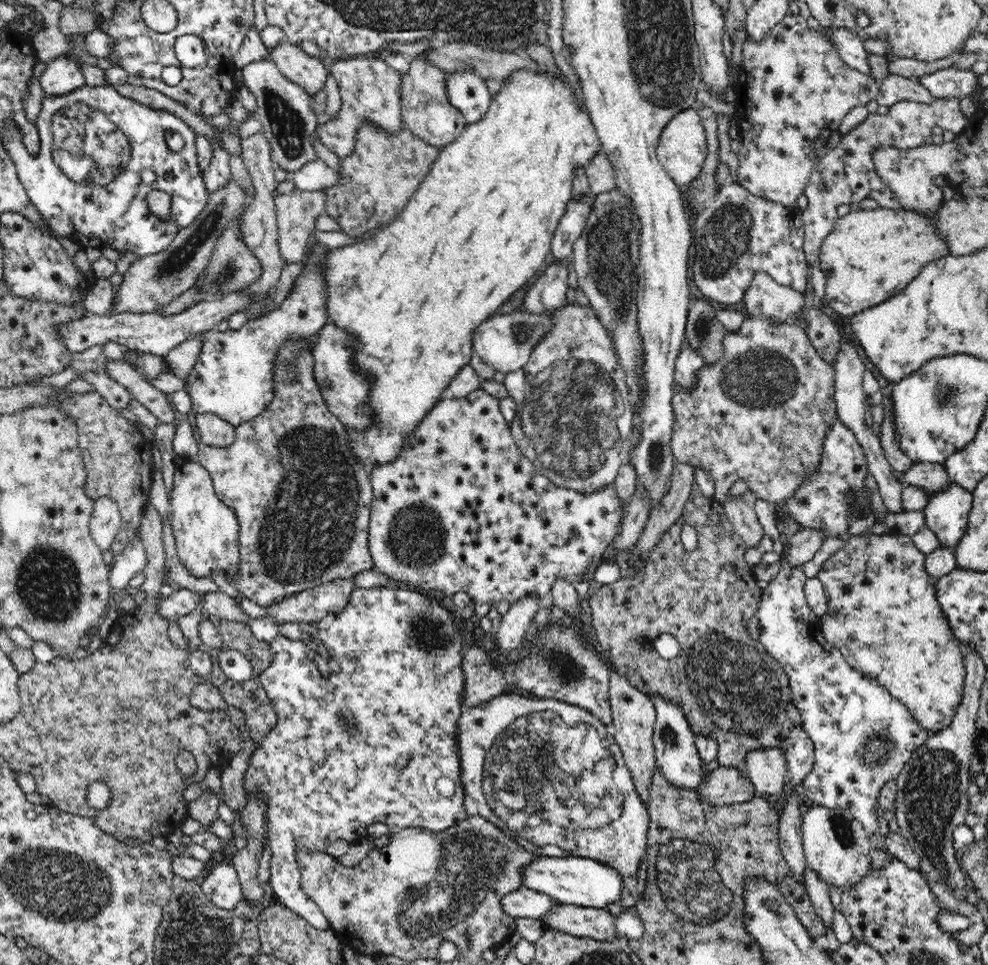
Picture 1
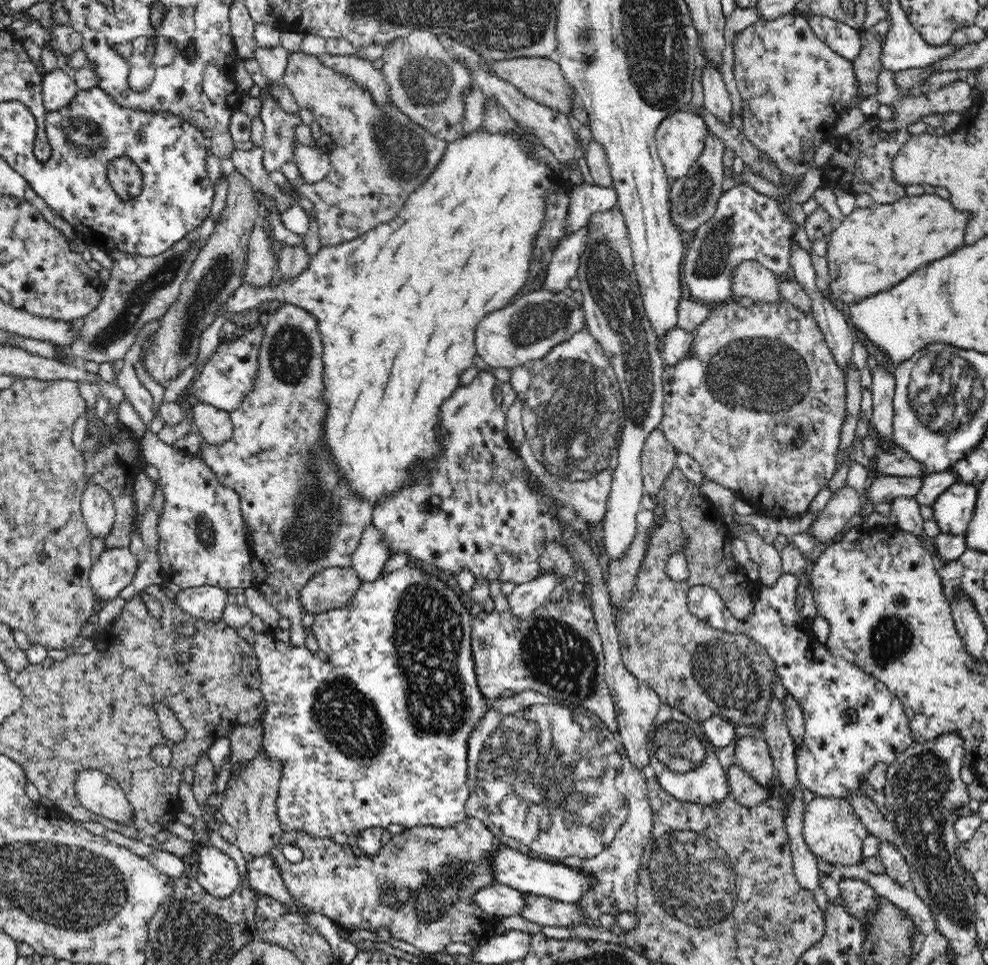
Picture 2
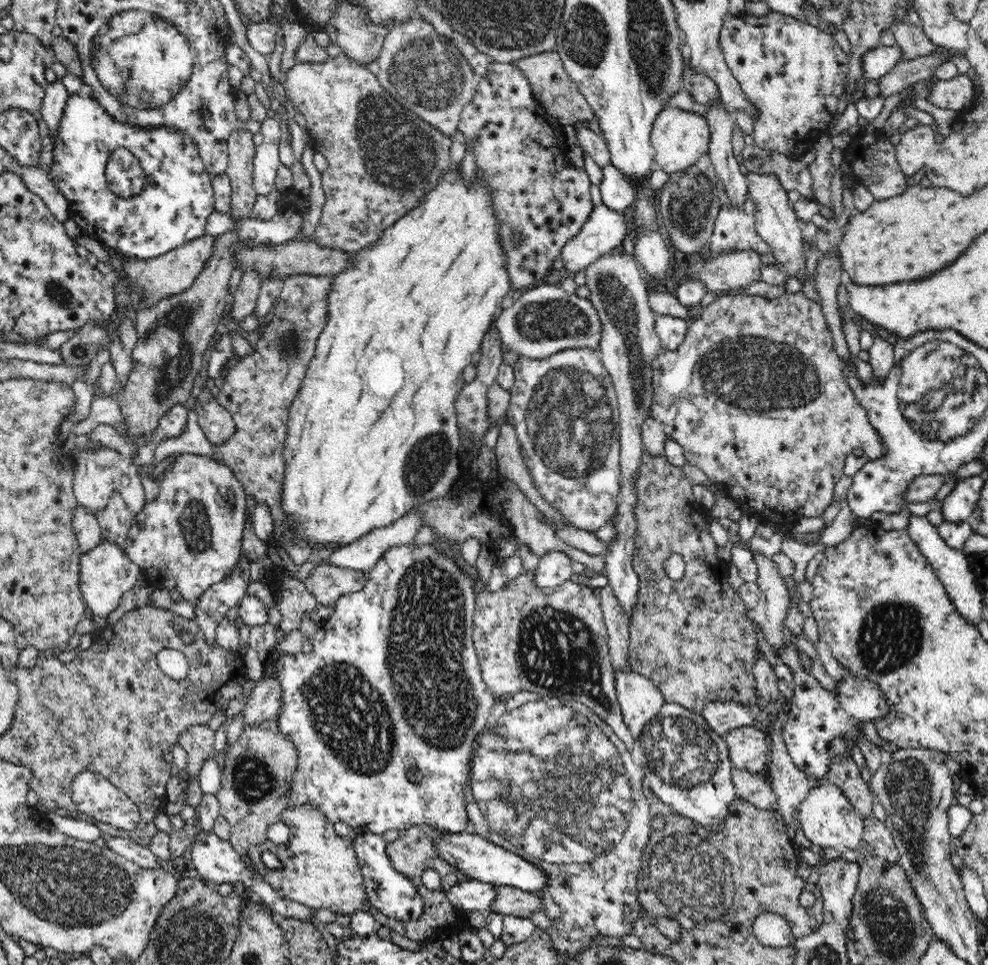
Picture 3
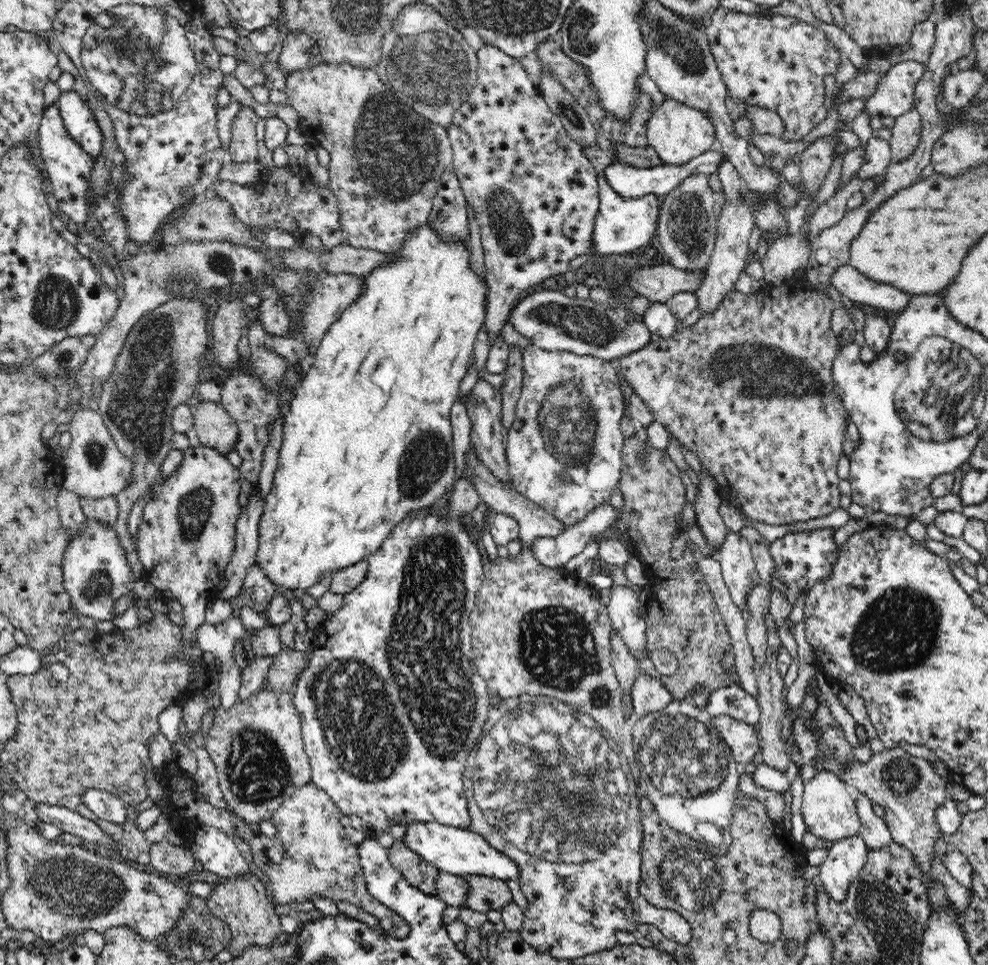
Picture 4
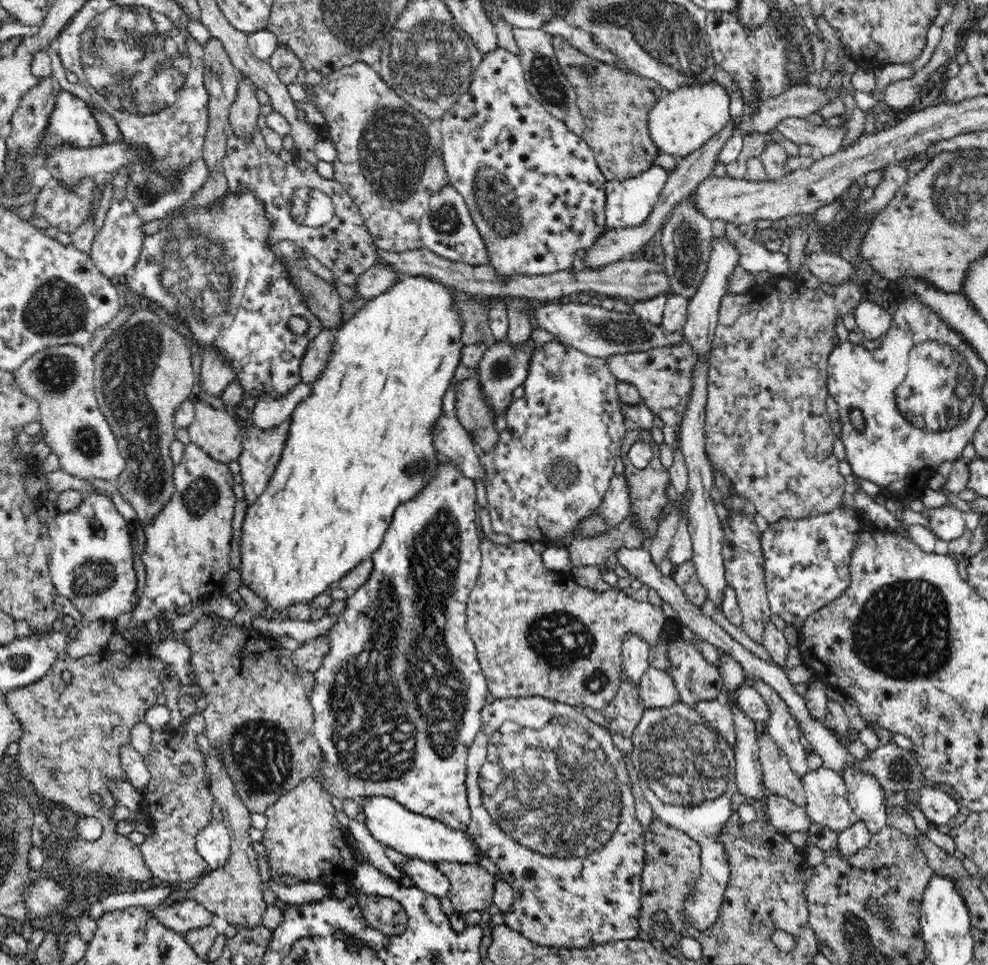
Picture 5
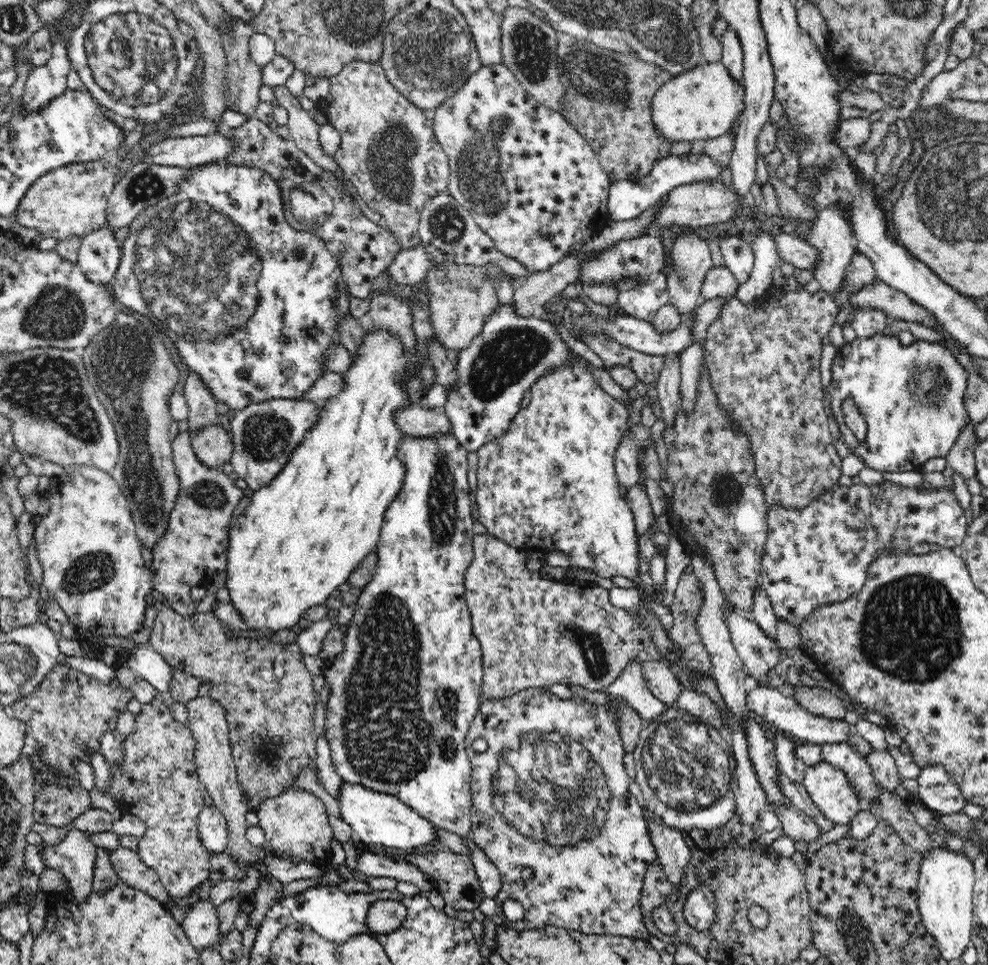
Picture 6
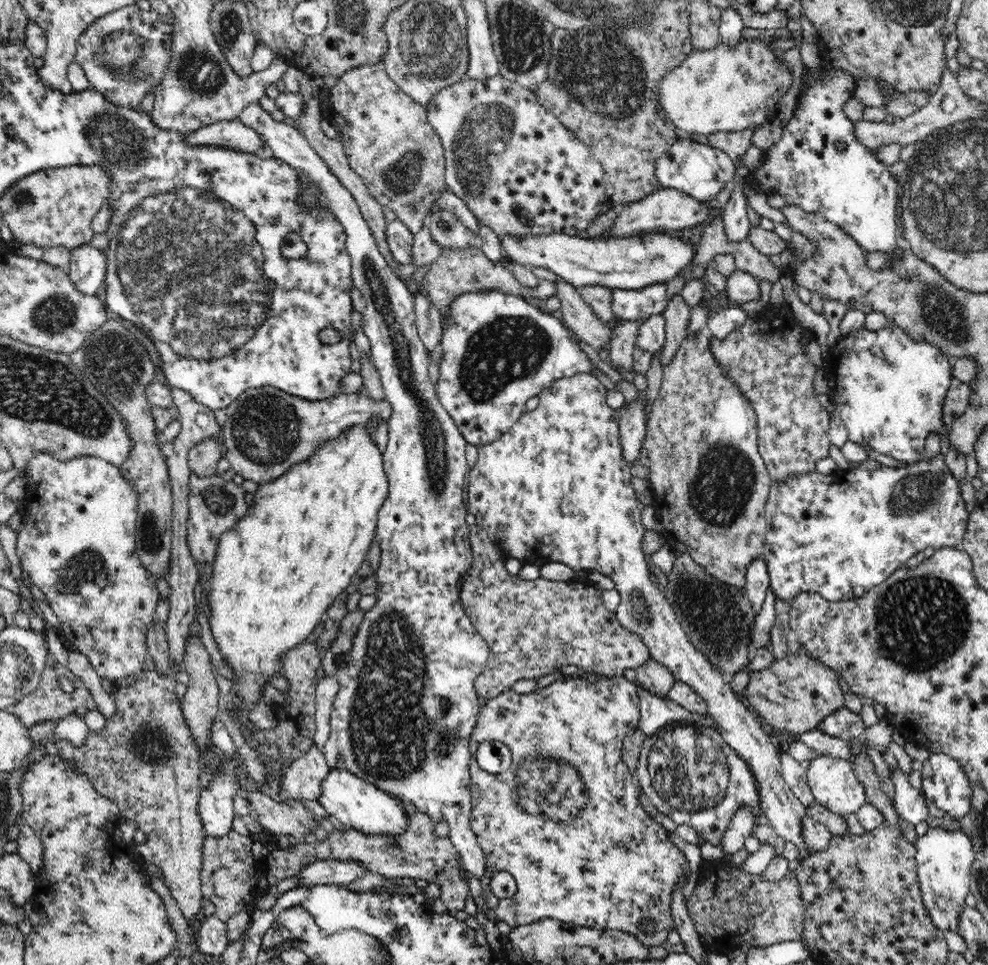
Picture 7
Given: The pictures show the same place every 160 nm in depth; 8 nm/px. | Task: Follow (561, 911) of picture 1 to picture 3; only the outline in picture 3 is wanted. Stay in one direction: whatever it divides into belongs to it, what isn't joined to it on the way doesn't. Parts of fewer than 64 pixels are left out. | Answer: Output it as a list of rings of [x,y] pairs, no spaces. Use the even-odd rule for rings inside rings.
[[[495,886],[496,900],[491,906],[493,912],[530,919],[535,912],[545,912],[545,906],[538,894],[513,886]]]

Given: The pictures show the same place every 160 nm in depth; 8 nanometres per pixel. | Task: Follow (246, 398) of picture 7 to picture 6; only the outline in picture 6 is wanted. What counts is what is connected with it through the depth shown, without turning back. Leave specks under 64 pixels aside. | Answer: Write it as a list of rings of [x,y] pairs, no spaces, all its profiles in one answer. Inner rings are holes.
[[[284,397],[250,403],[237,411],[230,420],[230,435],[233,441],[231,464],[239,478],[246,481],[252,491],[260,490],[272,482],[273,478],[284,468],[292,451],[302,442],[304,432],[318,422],[318,405],[302,399]],[[422,406],[402,409],[395,418],[397,425],[406,435],[414,437],[454,437],[450,419],[447,415],[434,409]]]

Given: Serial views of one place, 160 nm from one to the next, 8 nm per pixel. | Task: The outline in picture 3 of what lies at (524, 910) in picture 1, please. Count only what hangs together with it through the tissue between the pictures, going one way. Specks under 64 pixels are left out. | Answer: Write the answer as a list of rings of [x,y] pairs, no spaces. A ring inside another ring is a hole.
[[[476,879],[458,883],[448,892],[447,897],[453,906],[467,911],[492,912],[491,906],[496,900],[495,885]]]

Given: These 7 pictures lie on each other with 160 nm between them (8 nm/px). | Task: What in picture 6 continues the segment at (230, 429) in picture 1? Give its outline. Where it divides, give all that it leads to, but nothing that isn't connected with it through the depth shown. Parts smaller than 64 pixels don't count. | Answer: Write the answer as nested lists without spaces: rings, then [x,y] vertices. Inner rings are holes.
[[[221,423],[208,424],[191,432],[191,445],[202,464],[210,468],[222,468],[231,460],[233,441],[230,432]]]

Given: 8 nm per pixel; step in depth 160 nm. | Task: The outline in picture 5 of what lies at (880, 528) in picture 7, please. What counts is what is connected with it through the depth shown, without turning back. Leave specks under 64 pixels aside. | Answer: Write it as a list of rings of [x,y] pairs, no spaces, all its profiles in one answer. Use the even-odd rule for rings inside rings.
[[[954,505],[934,509],[926,508],[924,515],[929,518],[938,539],[949,543],[954,538],[964,535],[966,527],[963,512]],[[837,509],[815,517],[806,517],[798,520],[785,518],[769,524],[763,524],[764,533],[761,536],[767,598],[772,614],[777,614],[786,620],[787,624],[801,626],[802,622],[810,617],[812,612],[832,603],[842,590],[850,585],[850,560],[859,535],[867,527],[860,521],[857,510]]]

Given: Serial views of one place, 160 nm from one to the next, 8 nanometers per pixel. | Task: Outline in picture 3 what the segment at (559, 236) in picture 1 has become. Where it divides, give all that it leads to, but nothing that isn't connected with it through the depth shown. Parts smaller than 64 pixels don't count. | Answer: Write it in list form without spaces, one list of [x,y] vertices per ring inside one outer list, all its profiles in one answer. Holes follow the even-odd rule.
[[[612,163],[603,168],[603,179],[599,187],[602,204],[610,210],[622,213],[635,200],[635,188],[628,183],[626,177],[622,177],[622,172]]]

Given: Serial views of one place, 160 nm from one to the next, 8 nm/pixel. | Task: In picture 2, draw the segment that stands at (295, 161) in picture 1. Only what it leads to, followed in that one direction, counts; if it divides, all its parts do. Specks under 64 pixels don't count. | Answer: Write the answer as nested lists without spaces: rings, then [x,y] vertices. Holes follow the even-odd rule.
[[[245,59],[244,62],[246,71],[248,71],[250,77],[253,78],[253,82],[261,91],[260,101],[262,105],[260,118],[265,129],[264,144],[262,146],[263,168],[265,168],[268,173],[280,171],[283,164],[290,161],[294,162],[295,160],[294,153],[298,144],[296,139],[296,128],[298,128],[300,124],[303,124],[303,122],[298,111],[292,113],[282,109],[279,102],[271,96],[270,90],[275,82],[262,73],[262,68],[258,65],[257,60]]]

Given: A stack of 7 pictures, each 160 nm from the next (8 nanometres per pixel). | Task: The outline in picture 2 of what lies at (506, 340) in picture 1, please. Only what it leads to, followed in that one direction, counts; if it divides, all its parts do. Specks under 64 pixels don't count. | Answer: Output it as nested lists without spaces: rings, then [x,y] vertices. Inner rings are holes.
[[[536,289],[514,299],[500,310],[488,313],[478,322],[475,331],[477,355],[491,368],[512,370],[530,359],[538,360],[550,352],[552,346],[569,340],[570,336],[587,326],[583,307],[565,293],[550,293]]]

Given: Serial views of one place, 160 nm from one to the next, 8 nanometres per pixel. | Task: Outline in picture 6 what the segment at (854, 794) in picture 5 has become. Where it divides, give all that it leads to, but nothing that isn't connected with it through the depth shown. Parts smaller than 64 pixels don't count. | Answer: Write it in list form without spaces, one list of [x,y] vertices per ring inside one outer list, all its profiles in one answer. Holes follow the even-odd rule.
[[[848,742],[823,744],[821,747],[821,756],[825,761],[846,773],[852,789],[856,791],[860,808],[874,815],[874,807],[879,803],[882,790],[874,780],[872,767],[865,757],[856,753]]]

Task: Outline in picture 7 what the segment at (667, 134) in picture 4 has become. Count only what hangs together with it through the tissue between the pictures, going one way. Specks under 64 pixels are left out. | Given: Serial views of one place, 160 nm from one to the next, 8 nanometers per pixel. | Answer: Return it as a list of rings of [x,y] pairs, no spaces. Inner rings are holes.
[[[743,39],[735,49],[730,49],[720,42],[720,45],[710,50],[693,50],[681,66],[666,74],[659,87],[659,106],[679,135],[708,136],[718,132],[739,132],[746,128],[760,127],[769,118],[766,114],[768,108],[776,114],[774,105],[791,88],[791,79],[788,68],[774,56],[774,50],[770,50],[768,44],[760,40],[748,42]]]

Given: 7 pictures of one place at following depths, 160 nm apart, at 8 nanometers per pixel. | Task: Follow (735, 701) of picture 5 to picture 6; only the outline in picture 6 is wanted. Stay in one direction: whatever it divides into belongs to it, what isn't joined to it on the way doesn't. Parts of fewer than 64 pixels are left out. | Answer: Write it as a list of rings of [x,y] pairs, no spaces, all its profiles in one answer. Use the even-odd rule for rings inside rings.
[[[758,685],[750,692],[747,692],[746,696],[747,707],[752,712],[756,713],[762,719],[768,721],[770,724],[776,726],[784,733],[788,733],[795,741],[802,742],[814,742],[814,744],[834,744],[834,743],[846,743],[848,740],[848,734],[853,731],[853,726],[844,721],[830,720],[825,716],[816,716],[809,710],[802,708],[795,698],[783,697],[778,689],[772,687],[762,687]]]

